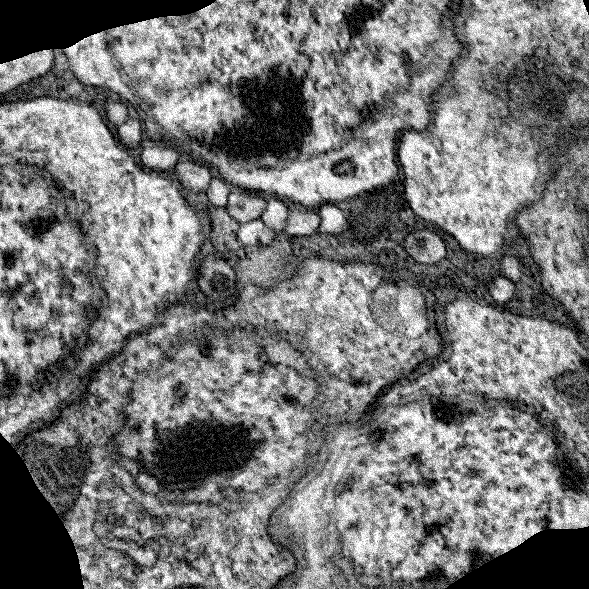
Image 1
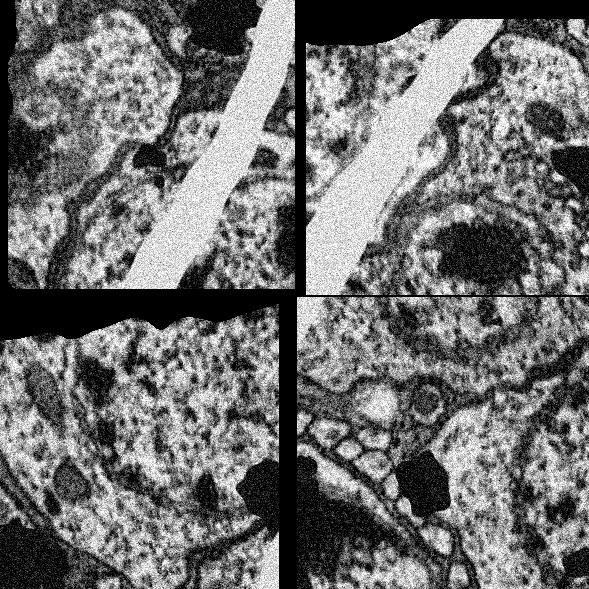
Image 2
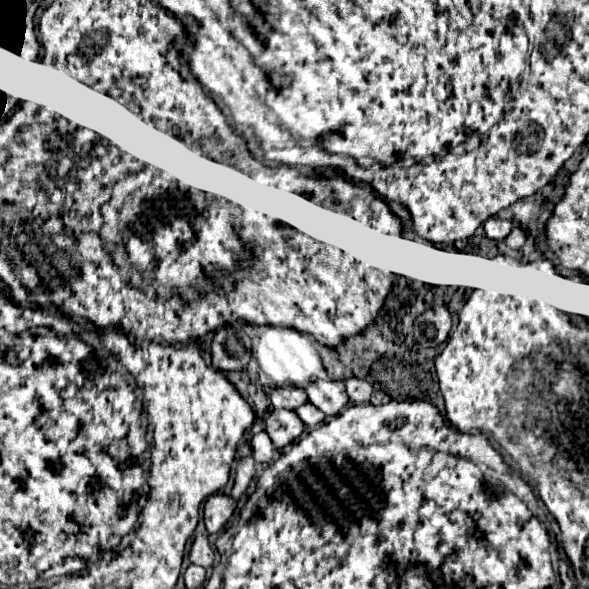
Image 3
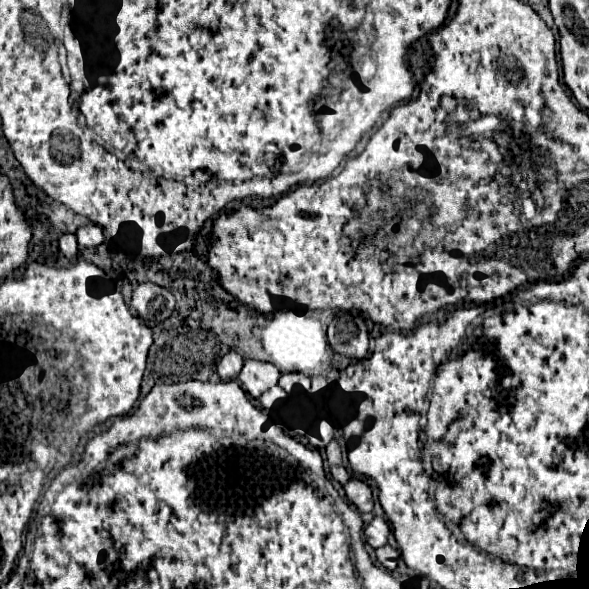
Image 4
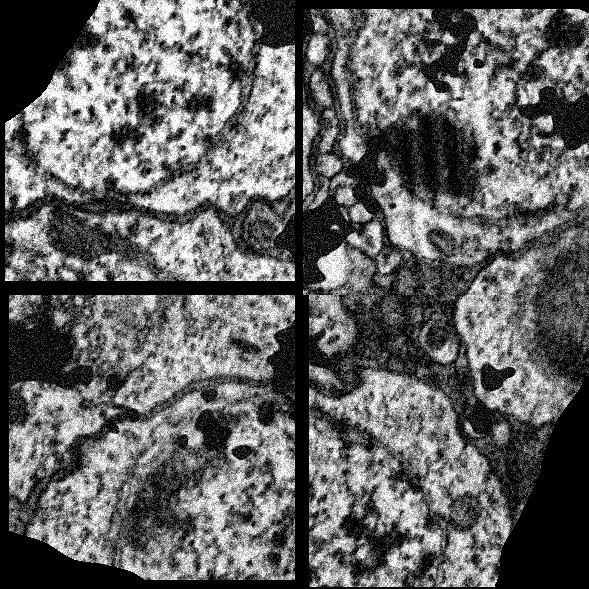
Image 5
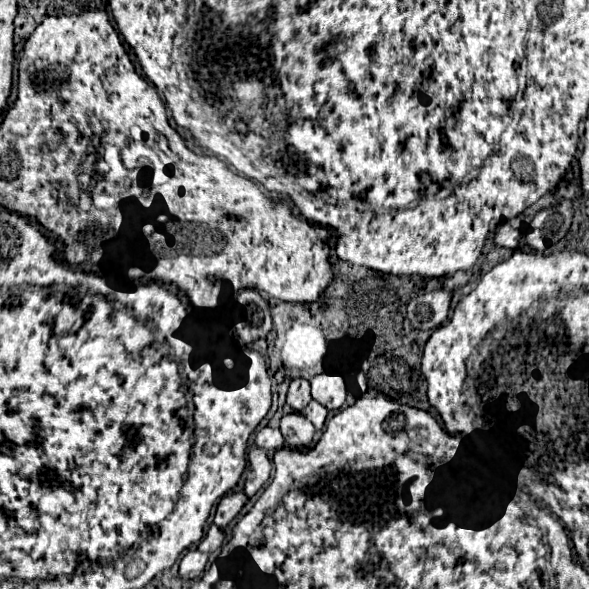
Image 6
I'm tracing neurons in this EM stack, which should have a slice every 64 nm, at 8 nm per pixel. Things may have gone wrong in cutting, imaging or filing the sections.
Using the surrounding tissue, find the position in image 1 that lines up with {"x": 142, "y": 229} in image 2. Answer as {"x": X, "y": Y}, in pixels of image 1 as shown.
{"x": 373, "y": 46}

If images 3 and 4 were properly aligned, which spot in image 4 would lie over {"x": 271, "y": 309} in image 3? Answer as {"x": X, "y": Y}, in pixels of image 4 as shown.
{"x": 309, "y": 296}

